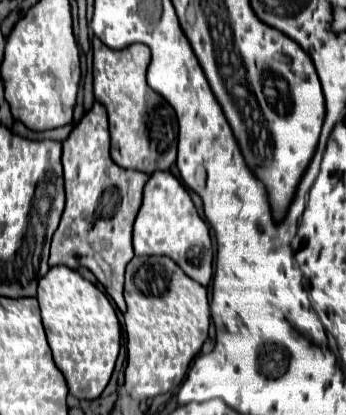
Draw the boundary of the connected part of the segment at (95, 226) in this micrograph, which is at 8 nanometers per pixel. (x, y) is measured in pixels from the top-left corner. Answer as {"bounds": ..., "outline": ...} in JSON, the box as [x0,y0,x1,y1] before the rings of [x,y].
{"bounds":[49,101,151,311],"outline":[[[99,101],[93,103],[63,141],[63,169],[67,205],[51,241],[49,265],[65,265],[69,269],[87,267],[111,295],[119,311],[125,311],[123,273],[133,257],[133,223],[143,201],[143,187],[151,175],[127,171],[111,159],[107,109]]]}

